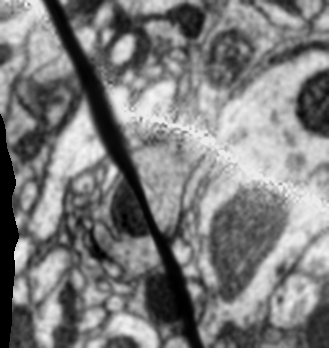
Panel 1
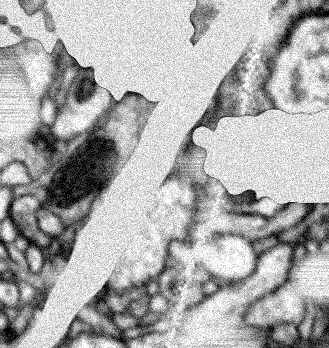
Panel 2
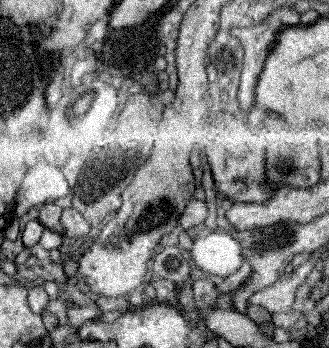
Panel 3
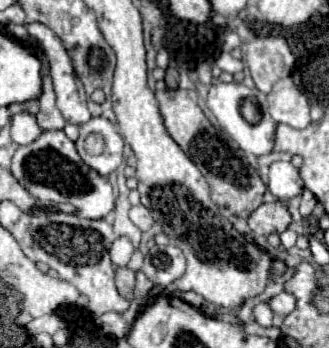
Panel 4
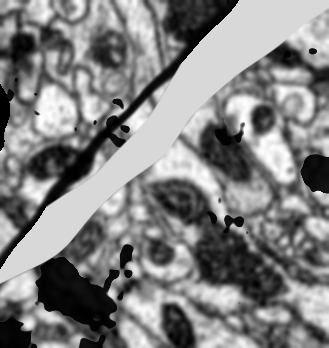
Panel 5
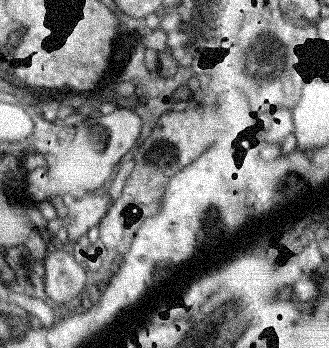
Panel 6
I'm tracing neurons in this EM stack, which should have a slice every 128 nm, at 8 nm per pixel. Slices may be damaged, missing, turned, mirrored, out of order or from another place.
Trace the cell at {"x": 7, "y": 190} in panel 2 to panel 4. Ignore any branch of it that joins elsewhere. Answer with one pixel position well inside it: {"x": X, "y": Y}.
{"x": 284, "y": 183}

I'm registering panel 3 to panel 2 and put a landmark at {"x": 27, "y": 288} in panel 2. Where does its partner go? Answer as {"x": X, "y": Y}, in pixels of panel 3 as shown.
{"x": 49, "y": 287}

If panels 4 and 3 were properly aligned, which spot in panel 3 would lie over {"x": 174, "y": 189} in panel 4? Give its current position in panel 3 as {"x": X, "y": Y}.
{"x": 161, "y": 188}

